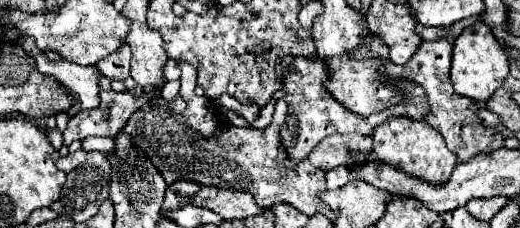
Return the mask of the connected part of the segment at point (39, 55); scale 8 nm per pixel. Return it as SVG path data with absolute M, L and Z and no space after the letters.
M28 36L18 40L16 44L22 46L28 56L34 58L38 72L56 78L64 88L72 90L82 100L82 108L96 108L100 104L100 96L98 96L100 86L98 86L96 68L82 68L66 60L48 60L46 54L40 48L36 48L34 40Z

